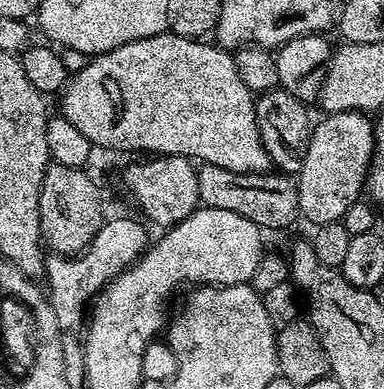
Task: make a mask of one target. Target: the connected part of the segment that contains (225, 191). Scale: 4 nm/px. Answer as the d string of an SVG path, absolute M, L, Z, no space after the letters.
M203 164L197 170L198 193L200 202L205 207L214 209L230 209L230 213L238 213L250 221L254 221L262 229L268 227L272 231L280 231L291 225L295 219L301 218L300 202L296 192L296 183L284 173L234 173L230 169L222 169L218 165Z

